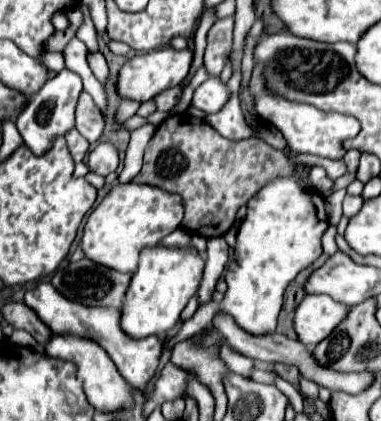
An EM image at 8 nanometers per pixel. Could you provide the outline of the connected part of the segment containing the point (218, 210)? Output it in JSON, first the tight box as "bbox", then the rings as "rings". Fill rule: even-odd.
{"bbox":[133,115,293,237],"rings":[[[169,115],[151,137],[143,169],[133,181],[157,185],[183,197],[185,217],[181,227],[203,237],[221,237],[235,221],[237,209],[245,205],[269,179],[289,175],[293,165],[285,153],[273,149],[263,139],[229,141],[207,121],[193,115]]]}

